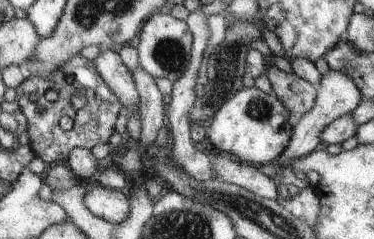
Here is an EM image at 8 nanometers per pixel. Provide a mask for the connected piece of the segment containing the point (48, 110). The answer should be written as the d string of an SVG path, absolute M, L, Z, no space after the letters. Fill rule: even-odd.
M81 55L72 57L66 65L62 65L52 75L28 76L16 89L16 102L20 111L27 119L25 129L29 136L29 145L44 163L60 163L67 161L69 154L76 148L91 150L95 145L105 144L110 135L114 133L114 121L118 117L118 111L122 109L120 98L108 87L108 84L100 77L92 60ZM52 89L58 93L58 99L47 101L44 93ZM70 93L82 93L86 97L86 105L75 111L68 103ZM42 107L42 111L38 111ZM62 117L70 117L74 122L72 129L65 131L58 122Z

